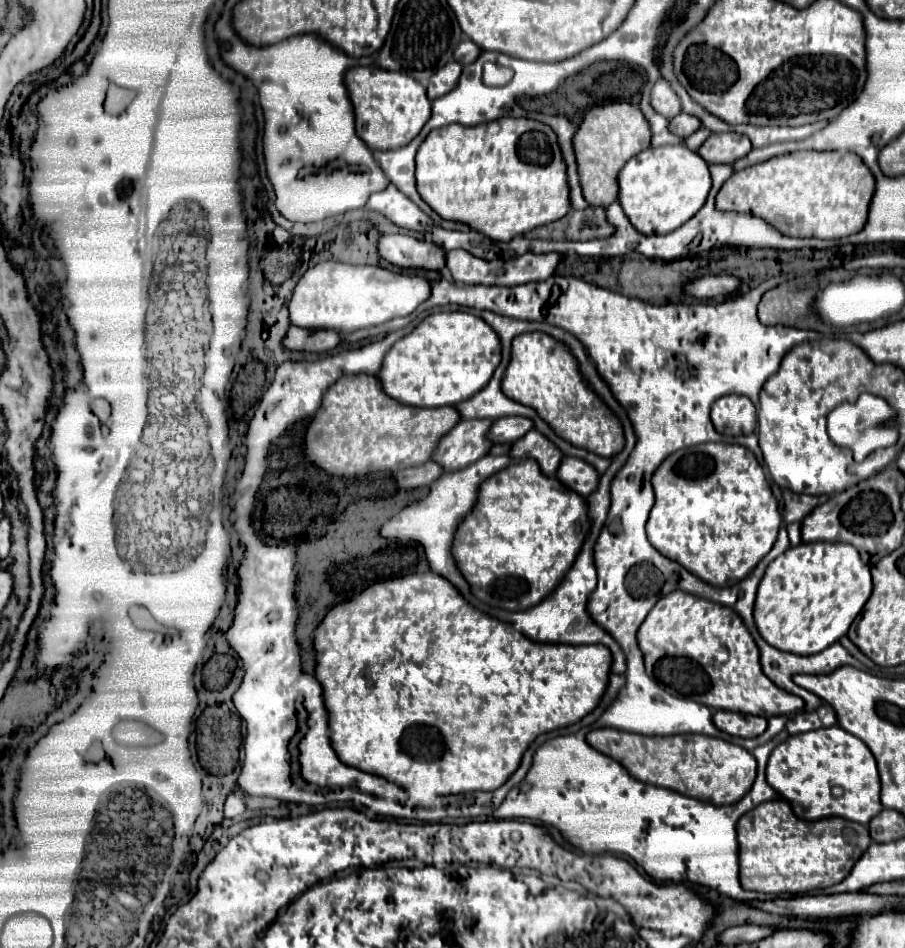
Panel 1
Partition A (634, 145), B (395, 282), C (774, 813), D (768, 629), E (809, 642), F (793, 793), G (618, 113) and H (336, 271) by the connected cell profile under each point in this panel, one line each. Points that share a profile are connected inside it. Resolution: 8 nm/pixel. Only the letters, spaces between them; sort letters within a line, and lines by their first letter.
A G
B H
C
D E
F

